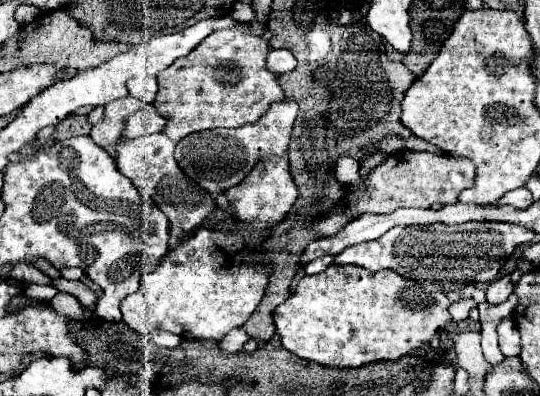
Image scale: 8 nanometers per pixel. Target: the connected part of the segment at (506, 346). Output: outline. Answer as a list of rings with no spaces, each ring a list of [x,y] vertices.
[[[502,320],[498,324],[498,336],[500,336],[500,350],[506,358],[520,354],[520,336],[514,320]]]

